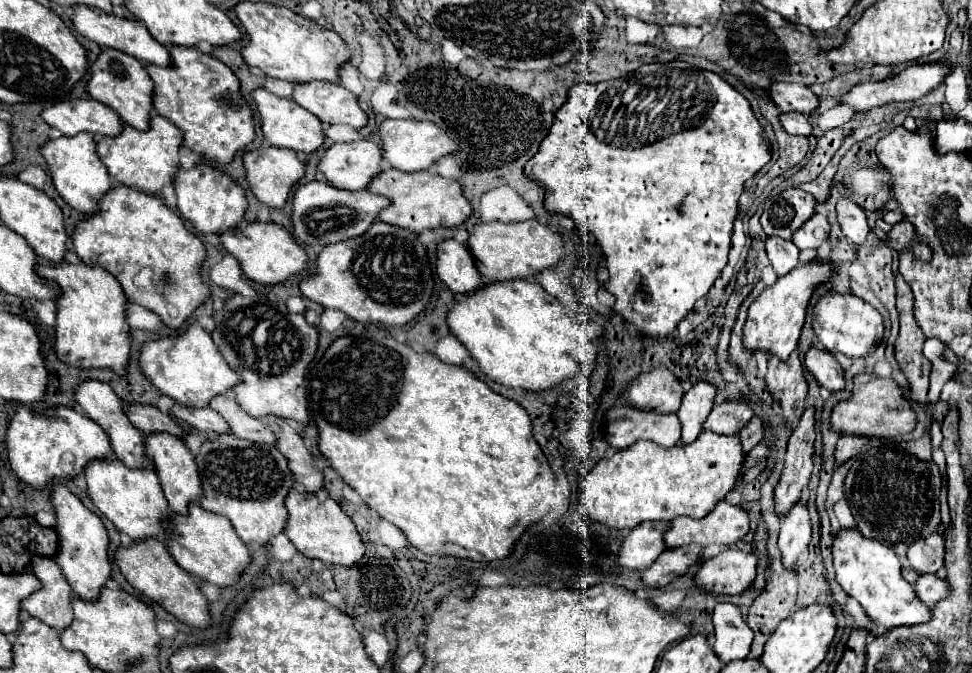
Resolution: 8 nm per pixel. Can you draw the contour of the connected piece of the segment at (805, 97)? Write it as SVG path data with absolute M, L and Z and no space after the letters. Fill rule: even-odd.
M775 82L769 88L769 98L781 112L811 114L819 106L819 98L805 84Z

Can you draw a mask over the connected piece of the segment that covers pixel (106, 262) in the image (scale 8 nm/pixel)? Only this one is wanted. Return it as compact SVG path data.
M121 184L103 194L103 198L97 202L97 208L99 210L95 214L85 216L73 228L71 240L77 256L85 264L95 262L109 274L113 274L115 280L121 284L129 302L141 304L147 310L155 312L165 326L179 328L187 320L187 316L209 296L209 288L199 278L199 266L205 258L205 248L201 240L195 234L191 234L185 228L183 220L173 210L169 210L159 198Z

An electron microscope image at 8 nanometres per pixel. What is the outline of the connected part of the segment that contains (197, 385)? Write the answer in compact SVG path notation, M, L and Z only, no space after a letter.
M197 322L185 328L185 332L175 336L161 336L157 340L147 340L139 350L139 366L141 372L153 386L173 398L179 404L203 408L217 394L229 392L233 384L237 384L237 374L227 366L219 350L215 348L211 334L203 330Z

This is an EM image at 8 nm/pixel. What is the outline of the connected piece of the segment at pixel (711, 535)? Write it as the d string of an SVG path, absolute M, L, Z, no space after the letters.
M719 502L707 516L703 516L699 520L693 520L693 518L677 518L677 520L673 520L669 530L665 532L663 540L665 540L667 548L679 548L679 546L687 546L687 544L699 544L699 546L719 544L719 546L727 546L727 544L733 544L733 542L741 540L747 532L749 532L749 516L747 516L747 512L741 506Z

